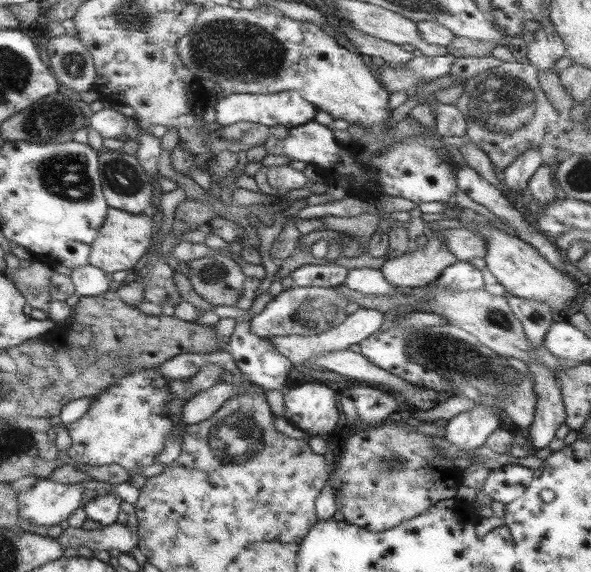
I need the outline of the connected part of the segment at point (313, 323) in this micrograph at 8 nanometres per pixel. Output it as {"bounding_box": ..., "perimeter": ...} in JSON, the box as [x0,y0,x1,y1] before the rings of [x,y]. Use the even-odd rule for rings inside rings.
{"bounding_box":[249,287,348,337],"perimeter":[[[295,287],[282,290],[266,303],[262,311],[249,320],[249,331],[257,337],[283,337],[284,335],[317,335],[330,327],[338,327],[346,318],[343,309],[348,301],[338,289],[326,287]]]}

